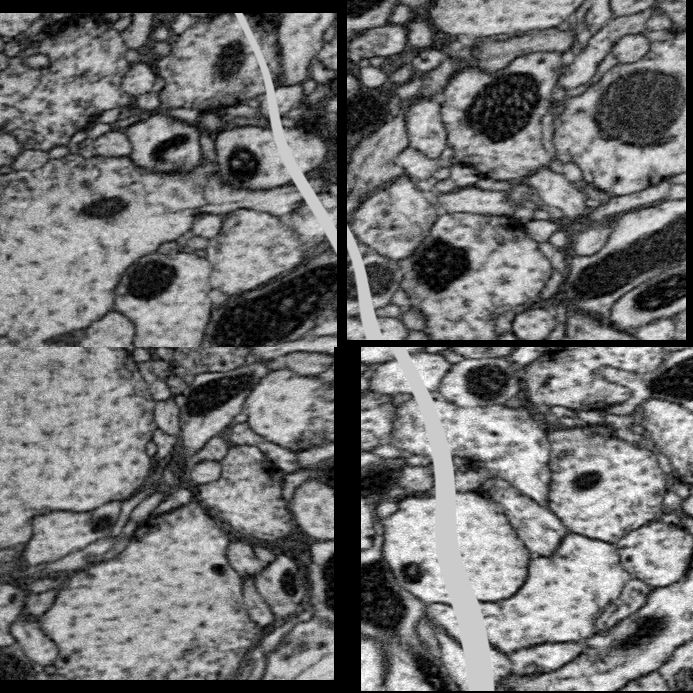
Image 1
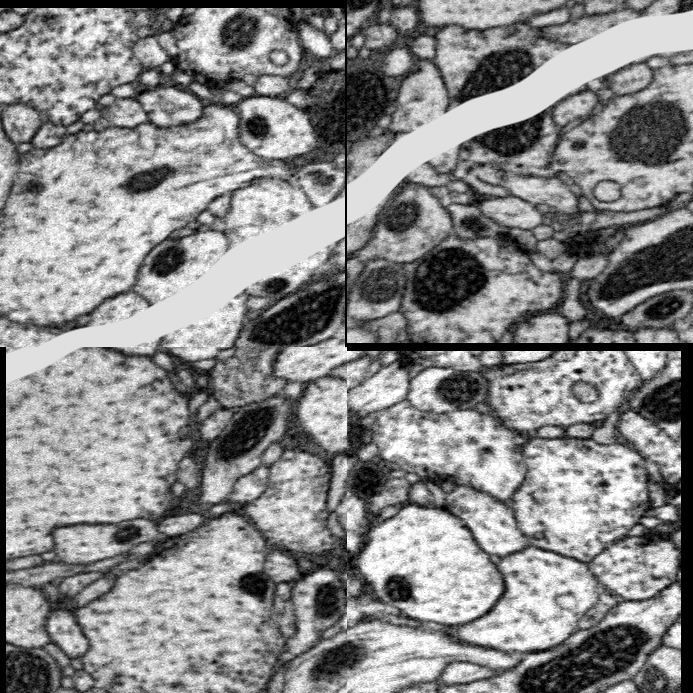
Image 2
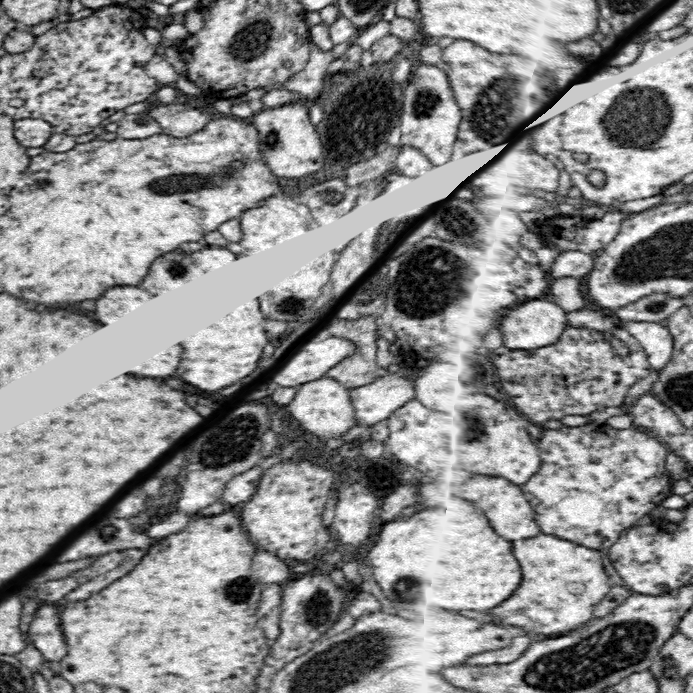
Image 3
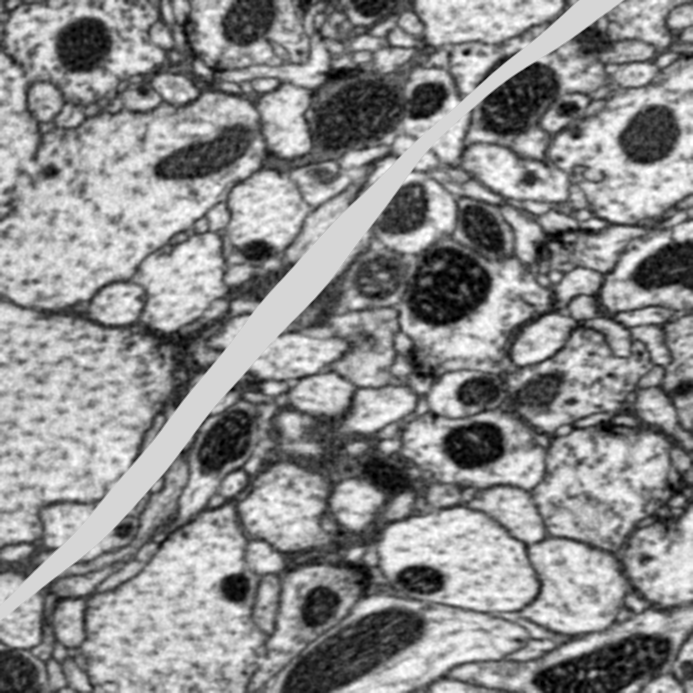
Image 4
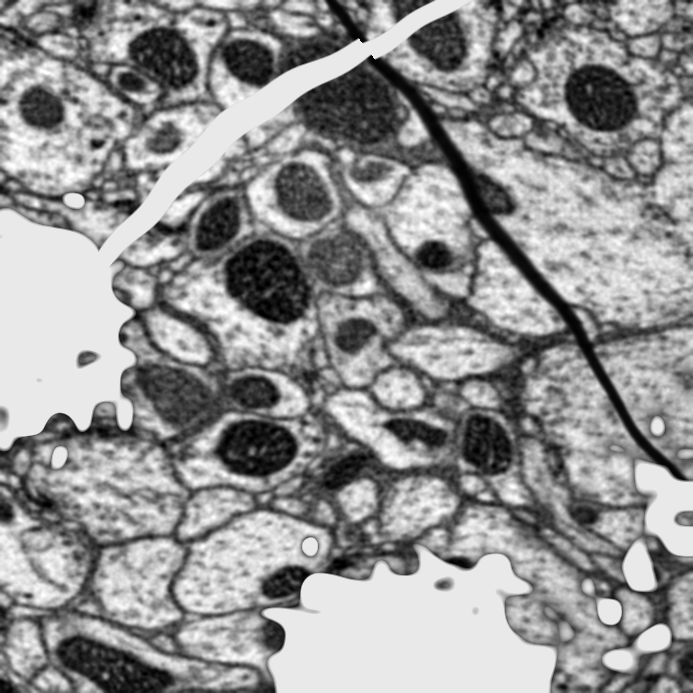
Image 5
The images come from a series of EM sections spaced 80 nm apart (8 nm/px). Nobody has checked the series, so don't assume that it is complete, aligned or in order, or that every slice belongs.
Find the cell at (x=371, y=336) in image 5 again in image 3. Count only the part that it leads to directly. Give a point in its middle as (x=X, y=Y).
(x=361, y=369)

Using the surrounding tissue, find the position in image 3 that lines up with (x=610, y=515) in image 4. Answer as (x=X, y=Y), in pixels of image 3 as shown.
(x=602, y=514)

